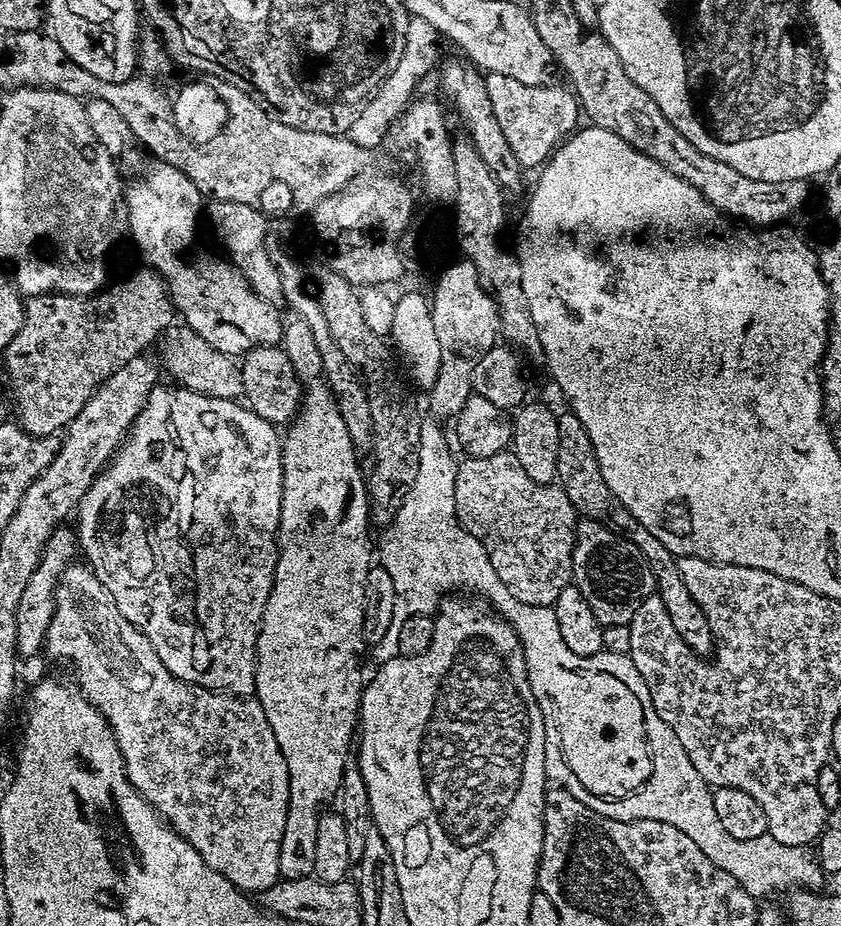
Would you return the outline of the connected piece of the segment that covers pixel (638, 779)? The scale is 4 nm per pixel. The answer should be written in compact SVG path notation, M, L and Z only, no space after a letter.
M416 492L412 496L406 494L400 509L392 523L383 529L379 540L384 548L400 548L400 552L392 552L400 564L396 564L396 572L404 572L404 580L408 580L408 572L428 572L428 592L432 596L443 597L451 588L469 588L469 593L479 594L499 612L508 625L518 634L524 647L526 670L530 678L530 686L534 690L534 698L538 702L538 710L542 710L544 729L546 730L546 759L544 775L549 781L561 784L569 793L571 799L590 806L603 816L615 820L657 820L670 822L670 826L678 826L690 842L694 842L726 874L738 878L742 890L750 895L763 898L767 892L775 888L787 890L820 890L825 887L824 872L820 869L817 853L807 844L802 846L786 846L773 836L765 834L762 837L739 840L731 837L723 829L718 814L715 813L713 789L704 781L702 774L694 770L694 762L682 750L682 742L678 742L678 734L658 718L658 710L654 710L654 702L650 698L650 690L638 674L638 666L628 655L599 652L583 656L574 654L566 642L562 642L562 634L558 634L558 618L555 607L530 606L526 602L518 602L506 586L494 574L494 566L490 566L490 558L474 538L460 524L456 516L454 498L448 494L446 502L424 504L424 496L416 500Z

